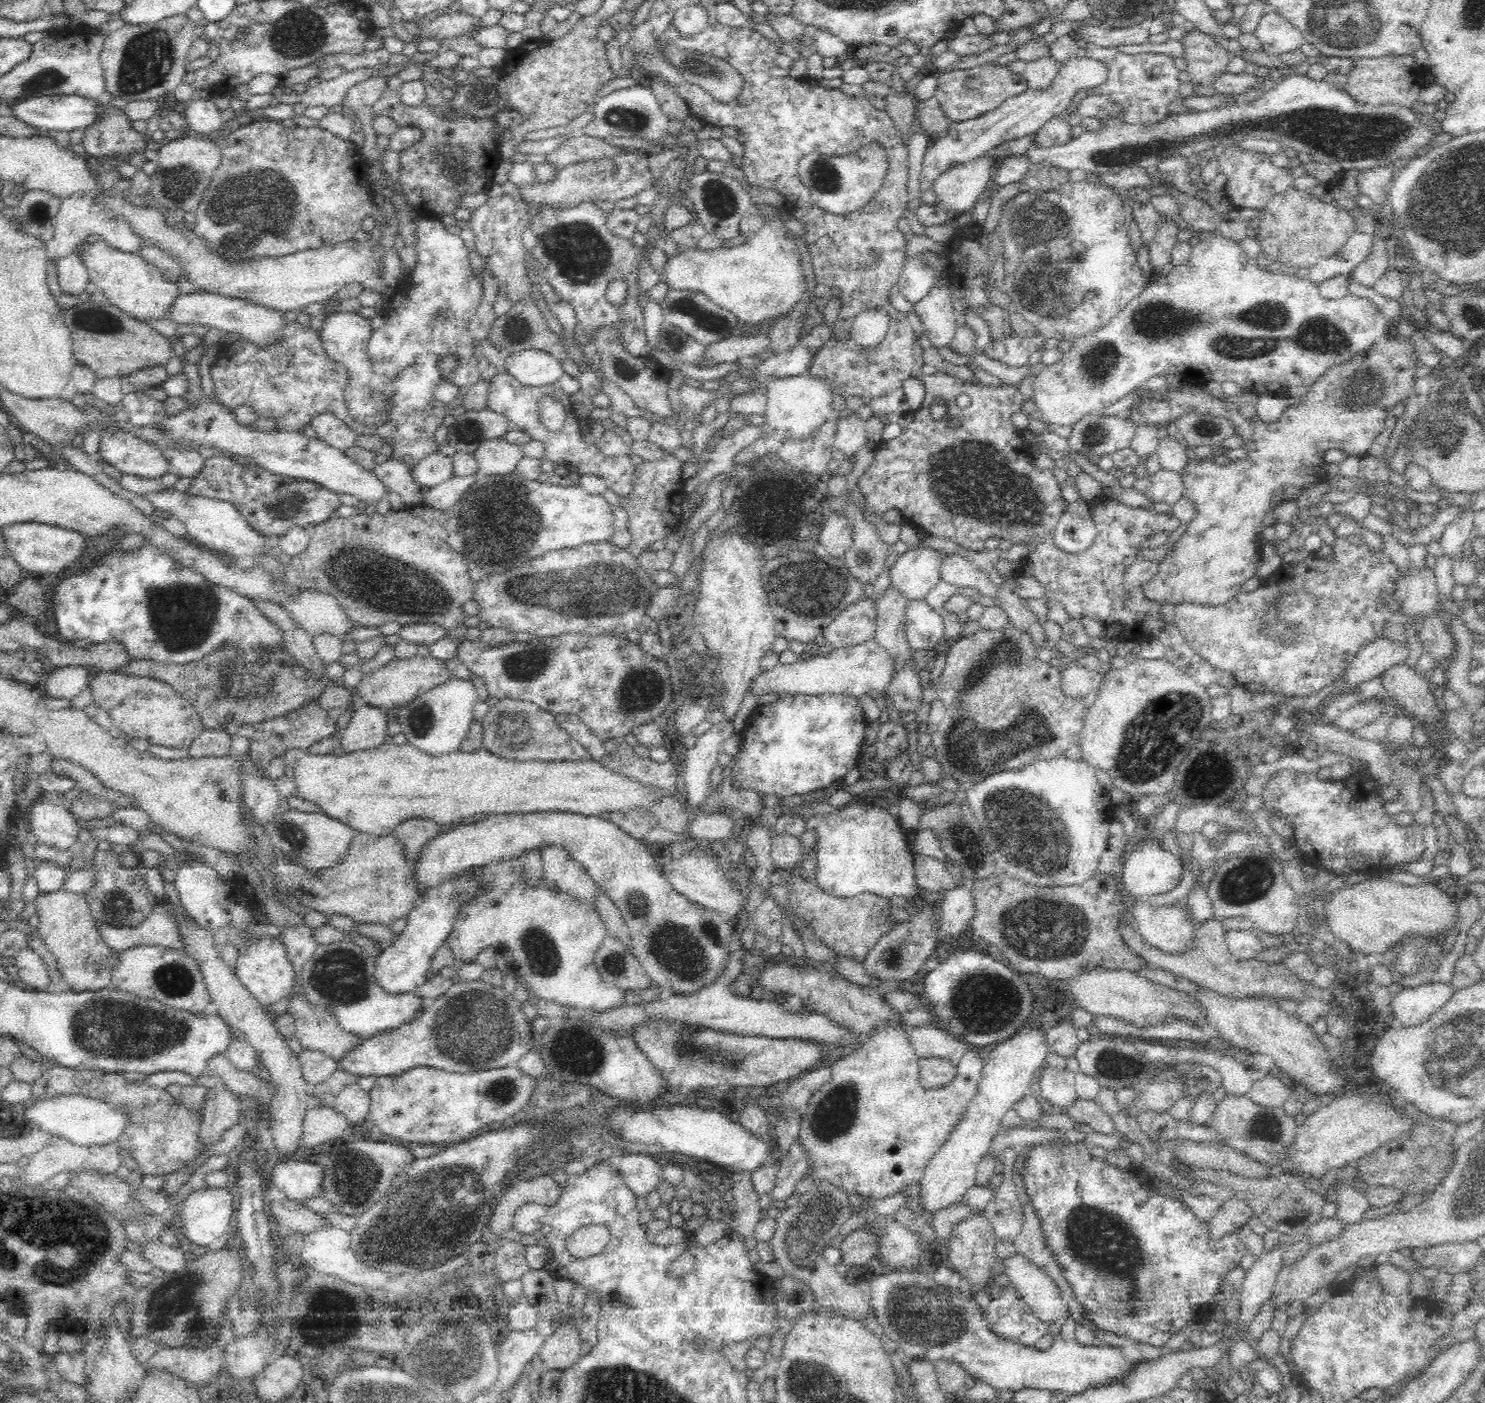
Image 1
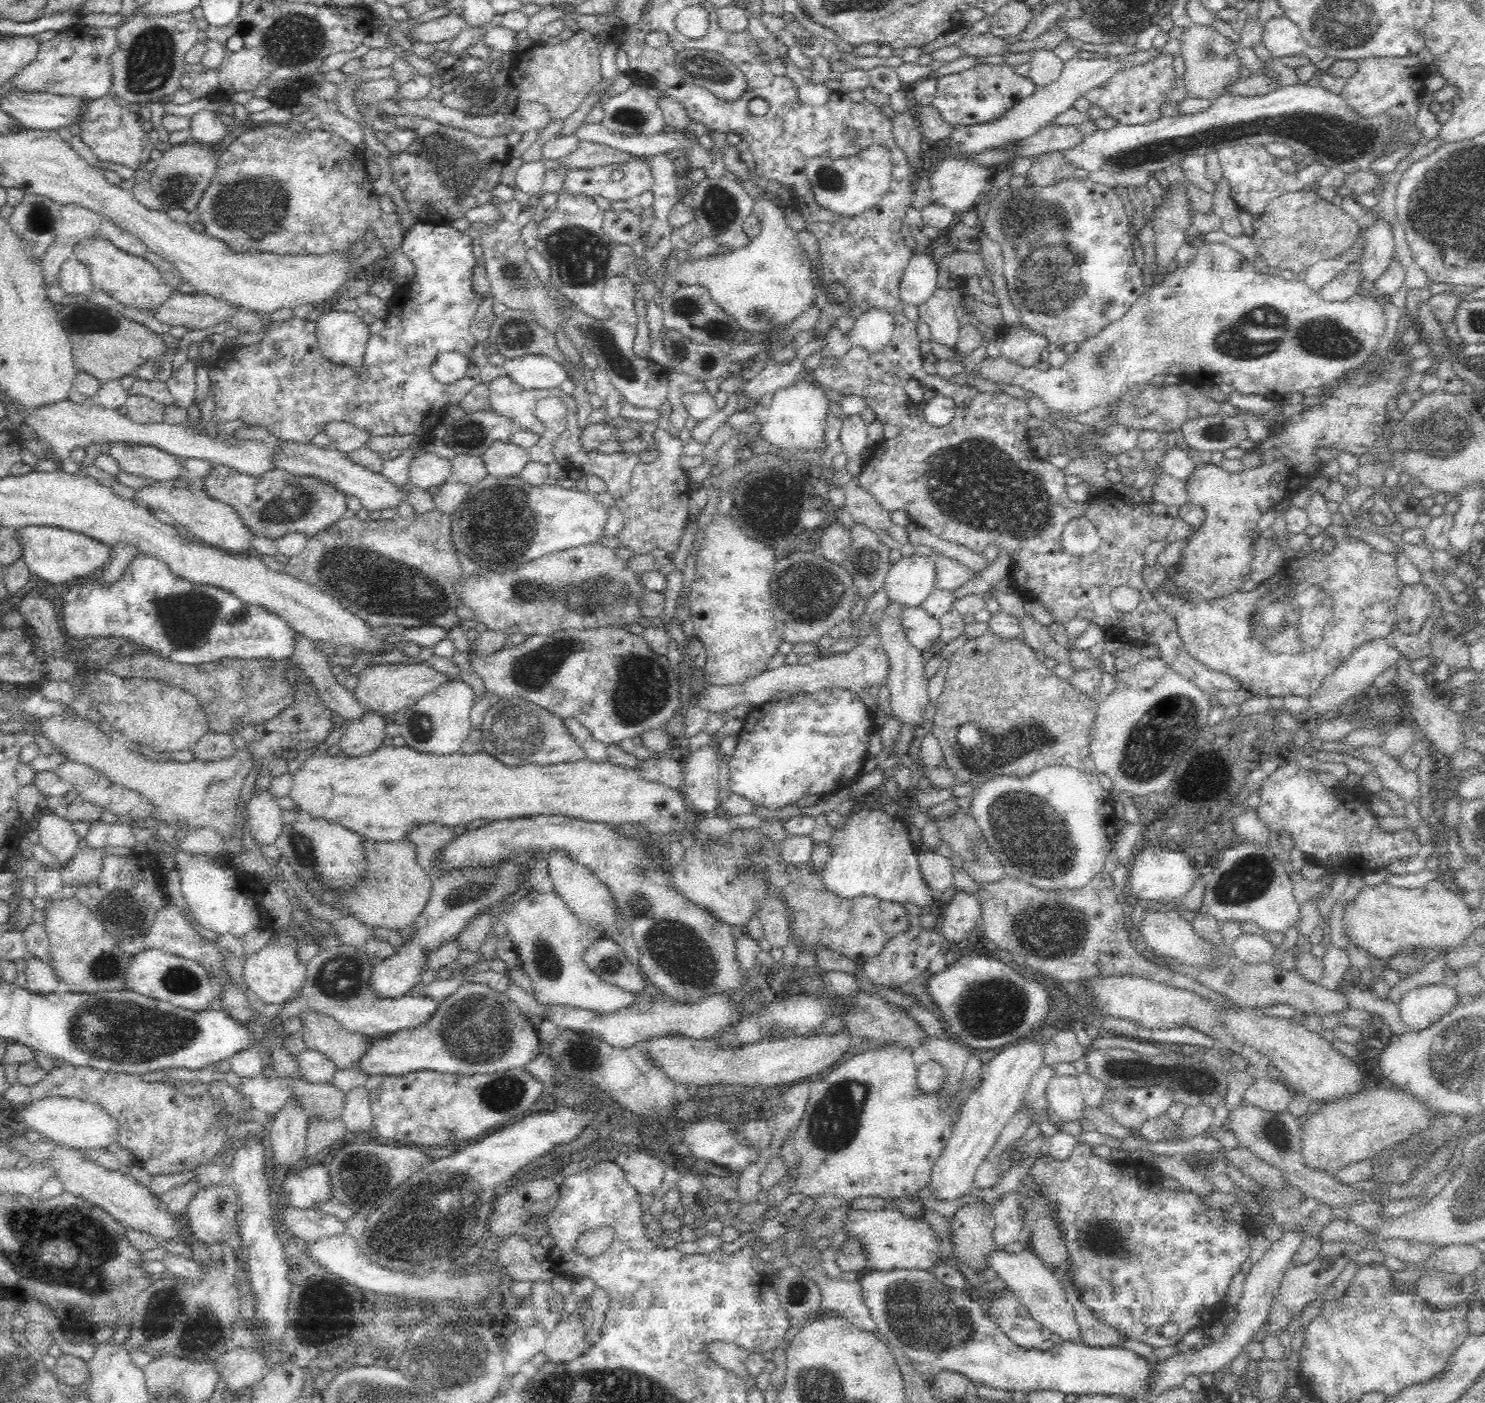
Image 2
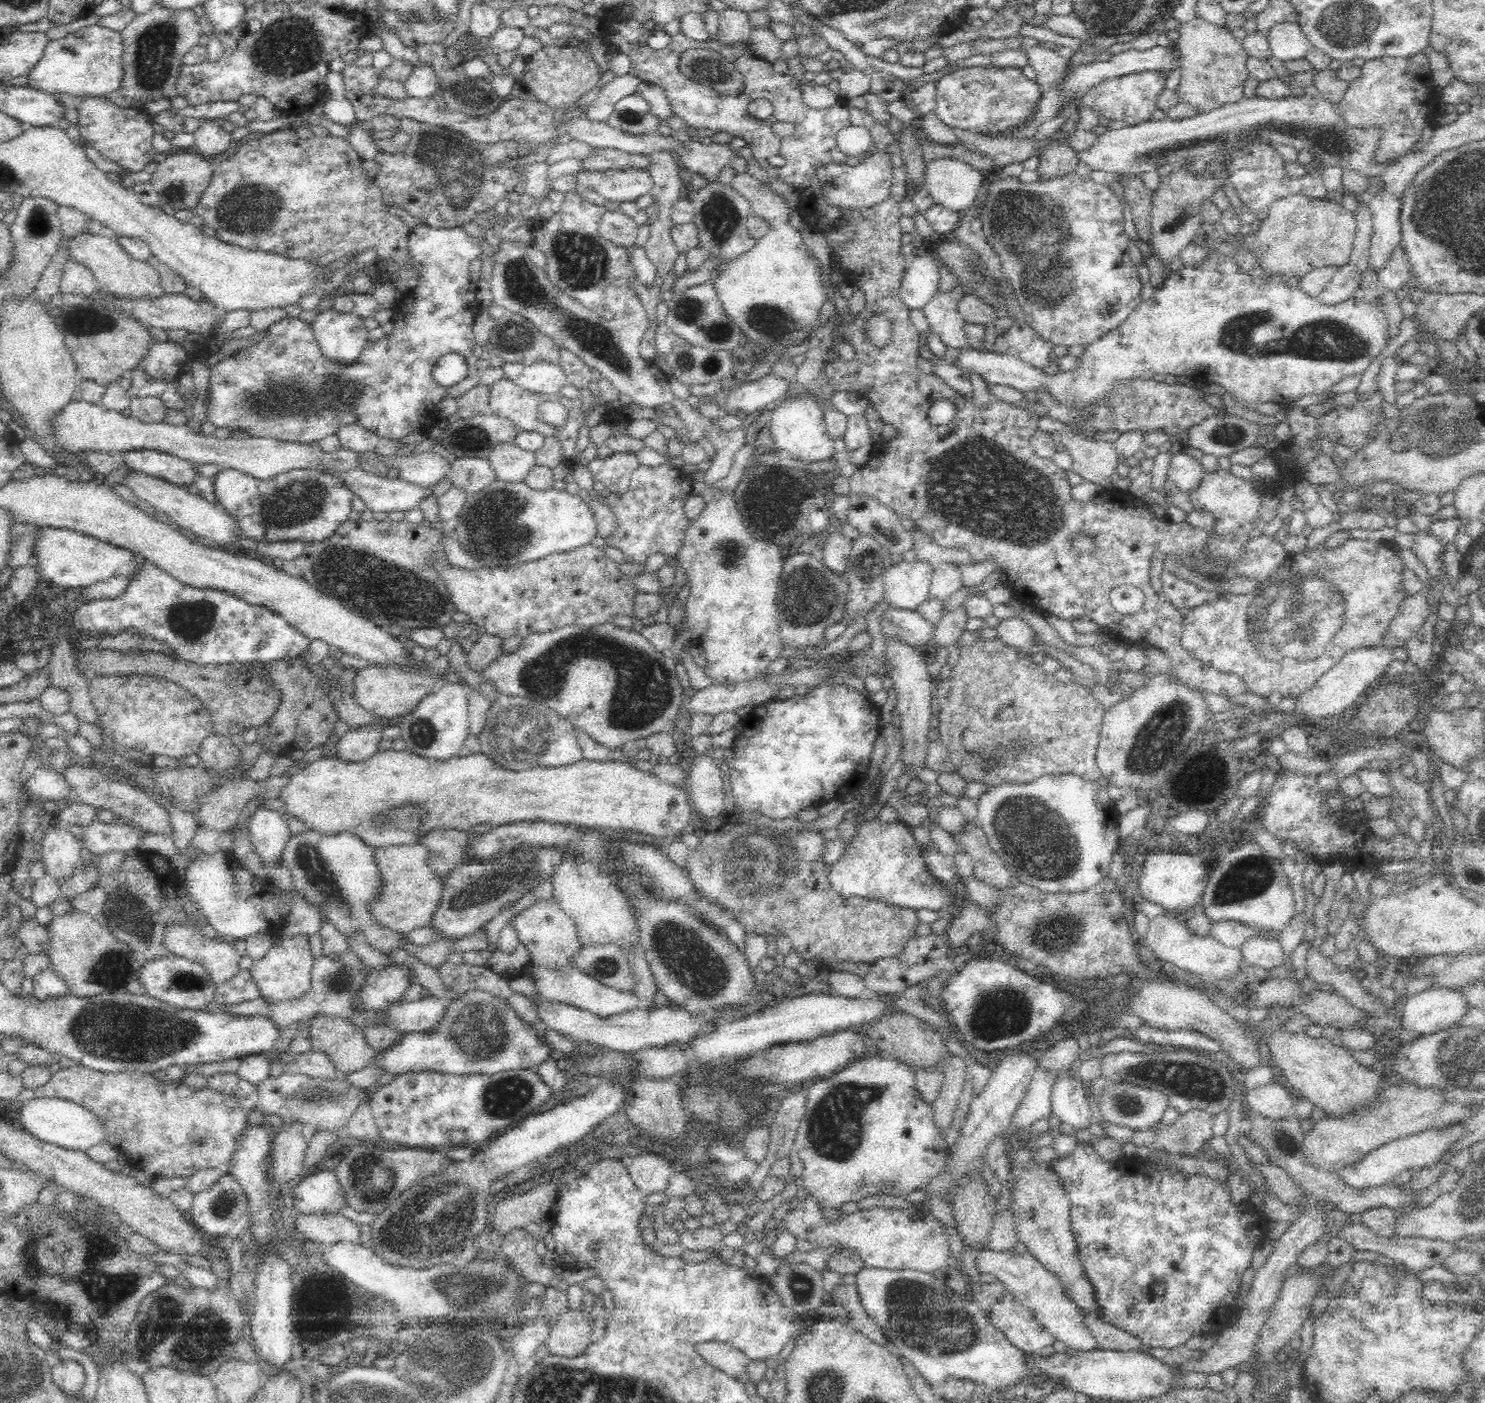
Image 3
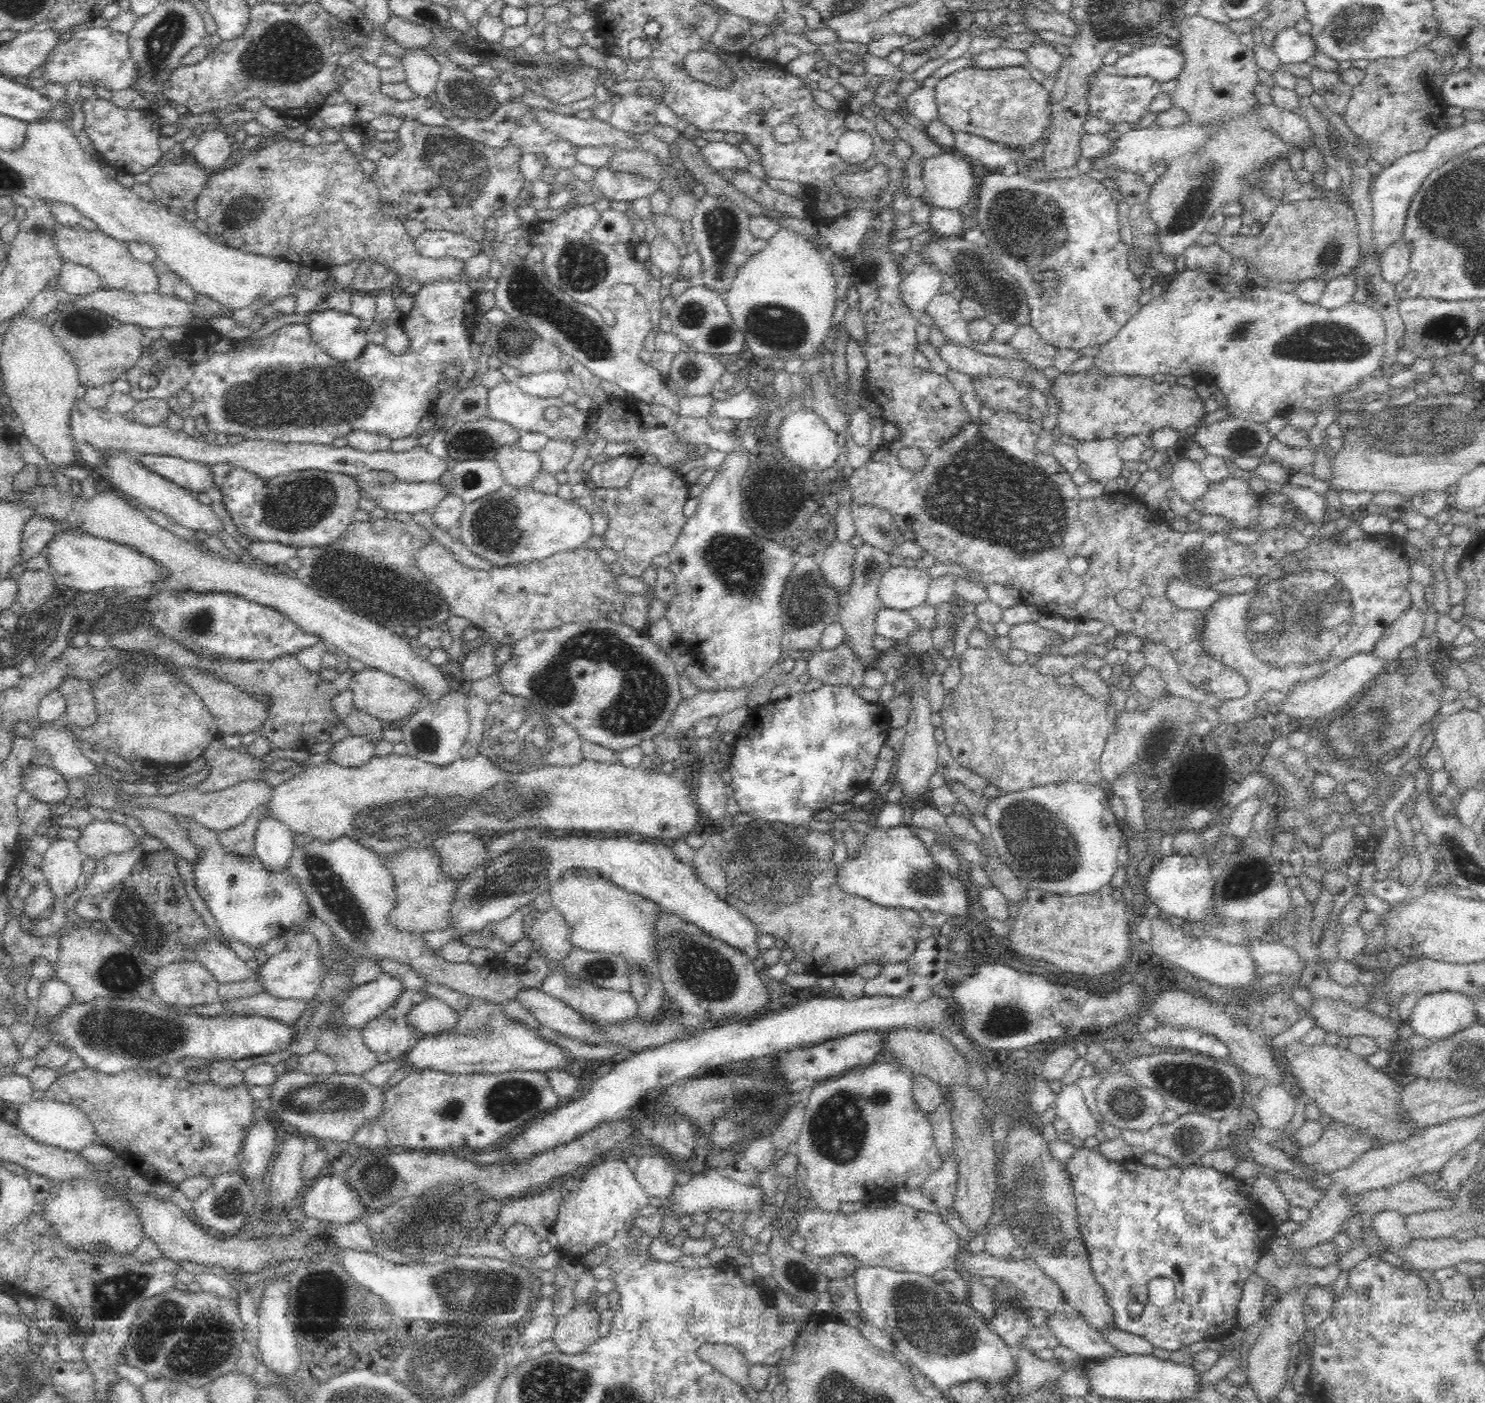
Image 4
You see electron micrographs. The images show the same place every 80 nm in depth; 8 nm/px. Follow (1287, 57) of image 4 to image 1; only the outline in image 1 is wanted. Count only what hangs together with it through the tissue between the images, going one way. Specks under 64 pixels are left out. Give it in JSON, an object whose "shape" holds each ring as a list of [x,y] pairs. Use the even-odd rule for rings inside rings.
{"shape":[[[1270,10],[1261,16],[1253,35],[1260,40],[1263,50],[1273,57],[1299,49],[1305,41],[1302,34],[1281,14]]]}

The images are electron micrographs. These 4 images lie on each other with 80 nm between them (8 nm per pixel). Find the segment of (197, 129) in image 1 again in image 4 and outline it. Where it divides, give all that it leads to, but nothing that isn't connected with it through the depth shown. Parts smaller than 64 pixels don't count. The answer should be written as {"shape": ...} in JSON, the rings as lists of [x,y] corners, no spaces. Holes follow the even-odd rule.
{"shape":[[[214,125],[204,129],[197,140],[191,155],[200,165],[204,165],[208,169],[208,174],[223,169],[230,154],[235,149],[230,144],[228,134],[222,130],[216,130]]]}

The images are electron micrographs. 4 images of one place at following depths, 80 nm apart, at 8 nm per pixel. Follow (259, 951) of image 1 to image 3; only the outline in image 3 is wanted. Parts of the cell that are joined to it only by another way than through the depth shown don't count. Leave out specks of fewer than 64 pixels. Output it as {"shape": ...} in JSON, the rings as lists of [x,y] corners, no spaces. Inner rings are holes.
{"shape":[[[292,935],[282,937],[281,940],[273,943],[263,958],[254,960],[250,966],[249,975],[252,982],[257,986],[260,998],[266,1003],[276,1004],[304,996],[311,987],[311,968],[314,956],[310,949],[308,935]]]}

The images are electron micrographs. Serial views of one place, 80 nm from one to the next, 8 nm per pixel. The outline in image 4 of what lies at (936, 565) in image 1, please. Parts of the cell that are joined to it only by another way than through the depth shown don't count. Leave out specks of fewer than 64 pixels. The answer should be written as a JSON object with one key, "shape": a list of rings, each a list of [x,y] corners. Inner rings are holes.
{"shape":[[[905,564],[890,567],[882,576],[878,595],[882,607],[908,611],[925,603],[931,578],[928,569],[908,568]]]}

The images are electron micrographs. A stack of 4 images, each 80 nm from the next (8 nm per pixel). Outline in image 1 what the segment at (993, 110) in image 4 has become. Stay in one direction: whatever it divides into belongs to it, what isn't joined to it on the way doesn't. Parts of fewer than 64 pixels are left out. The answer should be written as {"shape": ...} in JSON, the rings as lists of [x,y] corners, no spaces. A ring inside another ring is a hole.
{"shape":[[[995,62],[979,65],[970,70],[949,70],[937,74],[937,89],[935,97],[940,103],[942,112],[948,119],[954,122],[968,120],[972,117],[984,114],[1000,106],[1007,98],[1019,95],[1027,89],[1023,77],[1010,71],[1007,65],[999,65]],[[968,76],[974,76],[981,80],[978,89],[967,89],[965,80]]]}

